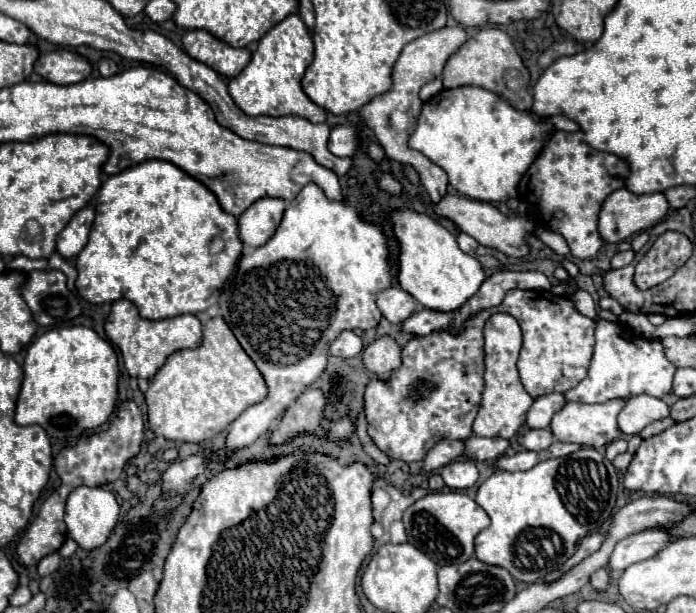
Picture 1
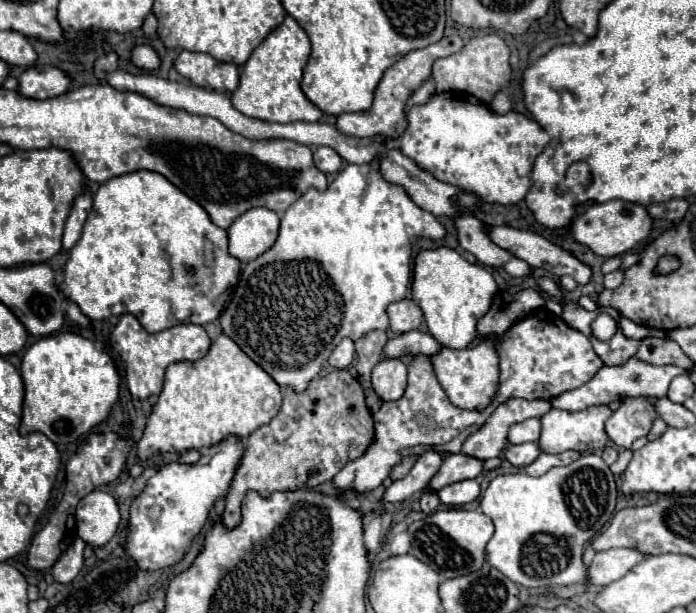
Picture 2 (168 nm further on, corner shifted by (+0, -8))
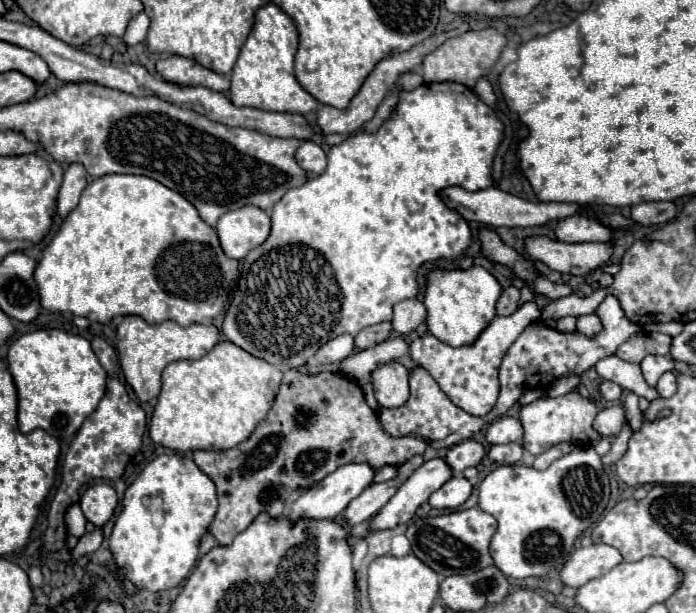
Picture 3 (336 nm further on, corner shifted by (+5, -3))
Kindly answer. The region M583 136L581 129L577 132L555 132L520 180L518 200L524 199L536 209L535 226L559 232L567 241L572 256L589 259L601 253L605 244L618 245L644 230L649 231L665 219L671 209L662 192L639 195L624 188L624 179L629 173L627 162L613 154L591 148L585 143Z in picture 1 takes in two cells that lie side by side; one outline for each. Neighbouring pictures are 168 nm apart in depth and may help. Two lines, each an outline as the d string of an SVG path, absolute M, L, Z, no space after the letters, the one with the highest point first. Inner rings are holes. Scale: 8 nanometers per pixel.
M581 129L555 132L520 180L518 200L524 199L536 209L535 226L559 232L567 241L572 256L589 259L601 253L604 246L598 231L601 205L609 194L624 187L629 168L618 156L591 148L583 136Z
M619 188L605 198L599 212L598 231L603 244L620 244L629 241L634 235L650 230L659 221L665 219L671 209L662 192L635 194L627 188Z

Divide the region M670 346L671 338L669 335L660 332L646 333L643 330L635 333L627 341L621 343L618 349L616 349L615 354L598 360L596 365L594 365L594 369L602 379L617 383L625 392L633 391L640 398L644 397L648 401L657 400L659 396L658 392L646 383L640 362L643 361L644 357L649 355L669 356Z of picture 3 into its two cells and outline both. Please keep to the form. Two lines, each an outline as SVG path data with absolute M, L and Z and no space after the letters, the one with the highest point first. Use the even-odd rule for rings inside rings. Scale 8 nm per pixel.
M643 330L621 343L615 354L624 361L640 364L649 355L669 356L670 346L669 335L660 332L646 333Z
M616 354L598 360L594 369L602 379L617 383L625 392L633 391L648 401L657 400L659 396L656 389L646 383L640 364L624 361Z

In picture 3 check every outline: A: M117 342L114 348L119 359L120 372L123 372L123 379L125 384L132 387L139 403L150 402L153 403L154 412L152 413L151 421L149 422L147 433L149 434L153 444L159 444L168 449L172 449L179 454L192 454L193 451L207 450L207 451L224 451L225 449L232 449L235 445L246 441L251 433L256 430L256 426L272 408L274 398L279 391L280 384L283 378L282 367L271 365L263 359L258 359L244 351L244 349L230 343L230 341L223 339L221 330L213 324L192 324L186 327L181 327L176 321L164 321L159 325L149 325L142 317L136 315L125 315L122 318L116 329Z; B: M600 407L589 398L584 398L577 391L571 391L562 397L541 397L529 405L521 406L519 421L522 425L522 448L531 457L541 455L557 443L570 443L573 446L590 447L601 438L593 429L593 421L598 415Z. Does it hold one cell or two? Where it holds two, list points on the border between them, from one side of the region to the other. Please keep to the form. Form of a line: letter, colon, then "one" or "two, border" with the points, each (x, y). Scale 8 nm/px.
A: two, border (222, 339), (199, 358), (170, 362), (162, 370), (160, 391), (153, 403)
B: one

